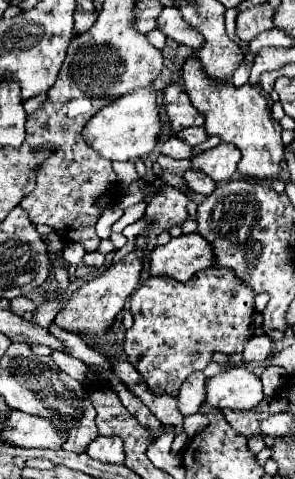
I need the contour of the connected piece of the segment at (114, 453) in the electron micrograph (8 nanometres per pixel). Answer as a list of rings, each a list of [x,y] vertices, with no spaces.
[[[97,437],[87,447],[87,455],[101,463],[121,463],[121,453],[123,453],[121,437]]]

